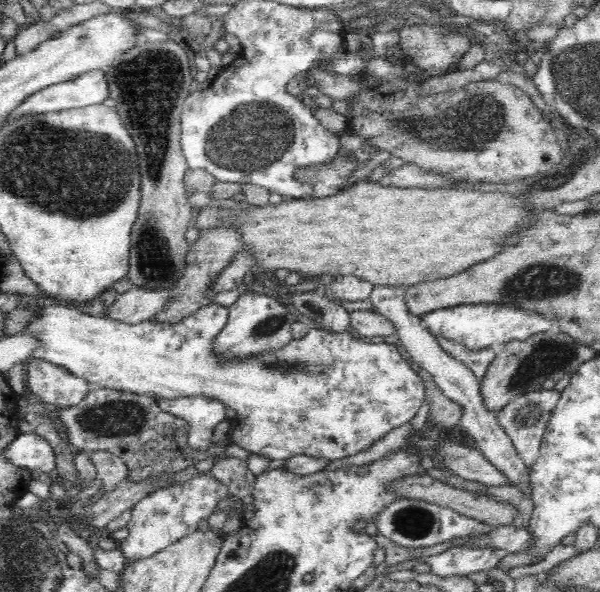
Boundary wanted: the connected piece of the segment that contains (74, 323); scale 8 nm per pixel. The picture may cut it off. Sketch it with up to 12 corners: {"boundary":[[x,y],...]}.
{"boundary":[[22,295],[33,357],[235,409],[273,460],[366,451],[424,381],[399,345],[310,329],[225,356],[229,310],[136,325]]}

